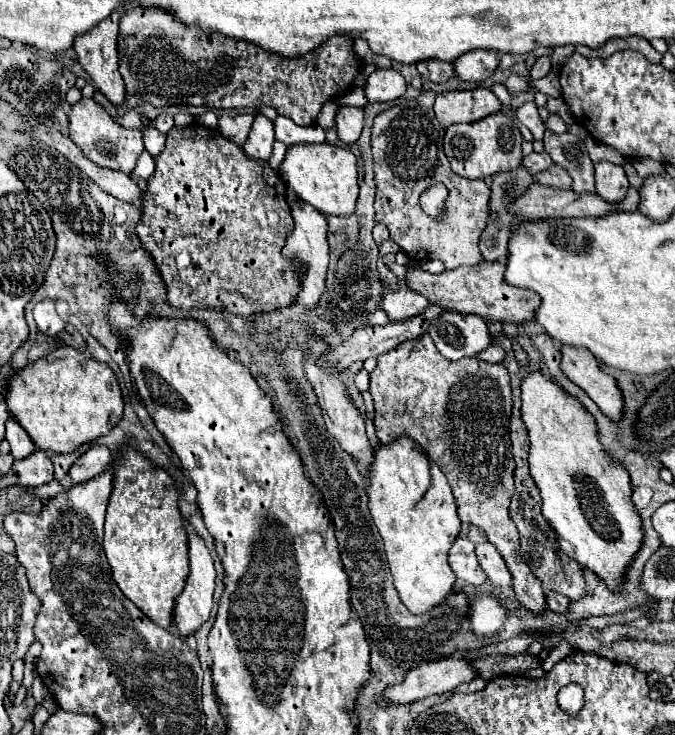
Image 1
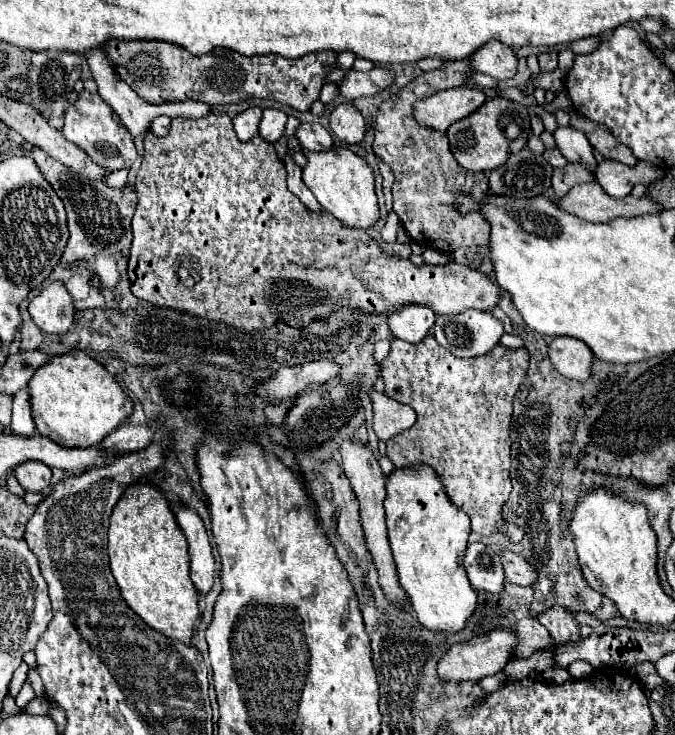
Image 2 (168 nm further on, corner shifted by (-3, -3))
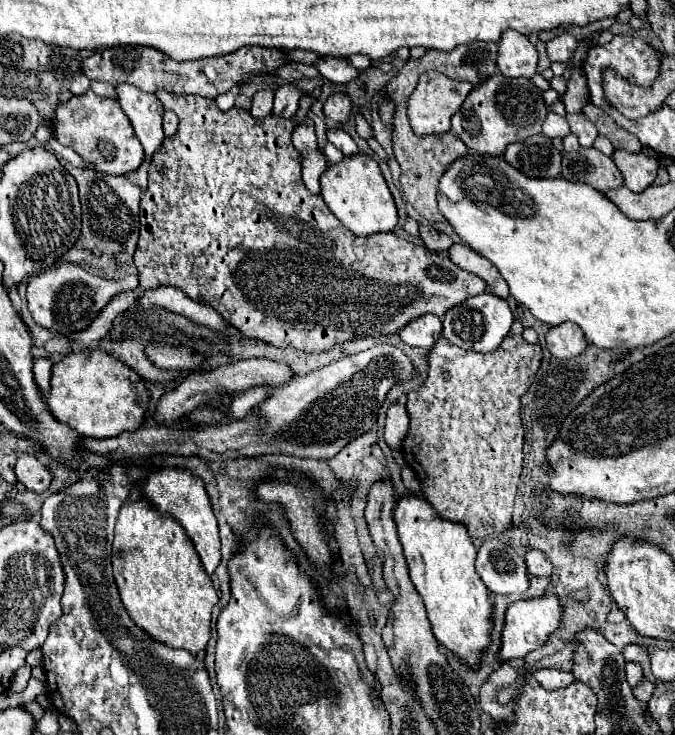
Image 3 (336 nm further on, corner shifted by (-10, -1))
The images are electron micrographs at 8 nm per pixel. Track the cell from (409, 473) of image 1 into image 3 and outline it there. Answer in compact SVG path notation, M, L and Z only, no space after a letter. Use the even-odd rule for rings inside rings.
M404 495L394 507L398 539L410 569L410 579L424 599L432 633L448 651L460 655L468 665L476 667L482 649L490 641L492 601L490 591L474 569L476 547L468 537L466 525L442 519L426 499Z

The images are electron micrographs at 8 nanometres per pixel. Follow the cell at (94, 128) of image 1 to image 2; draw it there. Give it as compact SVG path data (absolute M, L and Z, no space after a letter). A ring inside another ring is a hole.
M83 89L79 93L77 101L65 109L63 121L65 121L61 127L63 137L67 141L79 145L97 165L101 165L109 171L117 171L117 169L129 169L133 165L133 161L137 159L137 149L135 149L133 137L129 135L129 131L125 131L125 125L117 117L117 113L97 93L91 95L89 91Z

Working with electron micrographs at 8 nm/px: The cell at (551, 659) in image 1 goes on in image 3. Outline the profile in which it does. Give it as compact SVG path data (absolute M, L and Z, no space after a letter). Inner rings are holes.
M627 645L622 649L622 655L627 661L635 661L641 664L644 676L653 683L655 682L654 676L650 669L649 653L644 651L637 645Z

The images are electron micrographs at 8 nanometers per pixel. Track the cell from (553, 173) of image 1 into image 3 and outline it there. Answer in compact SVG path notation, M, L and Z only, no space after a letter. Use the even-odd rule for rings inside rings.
M580 147L576 153L562 155L562 177L574 183L588 183L602 193L620 187L622 175L612 157L602 155L598 149Z

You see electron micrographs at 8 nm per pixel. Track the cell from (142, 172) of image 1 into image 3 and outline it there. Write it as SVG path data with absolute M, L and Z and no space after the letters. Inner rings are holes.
M52 137L46 147L51 149L53 153L63 159L66 159L75 167L94 169L92 163L86 163L73 149L60 144L55 137Z

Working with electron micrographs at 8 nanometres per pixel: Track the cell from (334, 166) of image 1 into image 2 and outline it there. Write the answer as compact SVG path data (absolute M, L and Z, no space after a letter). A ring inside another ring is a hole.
M333 147L323 153L307 153L307 165L303 167L303 181L317 197L321 207L339 219L345 227L369 229L379 221L379 205L373 187L373 171L363 157L355 155L351 149Z

